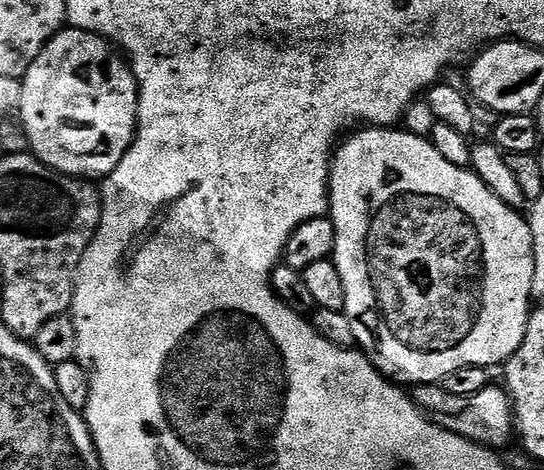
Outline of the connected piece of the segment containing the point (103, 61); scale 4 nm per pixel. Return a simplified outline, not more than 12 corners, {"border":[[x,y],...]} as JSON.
{"border":[[63,27],[21,77],[29,151],[106,177],[138,129],[138,78]]}

